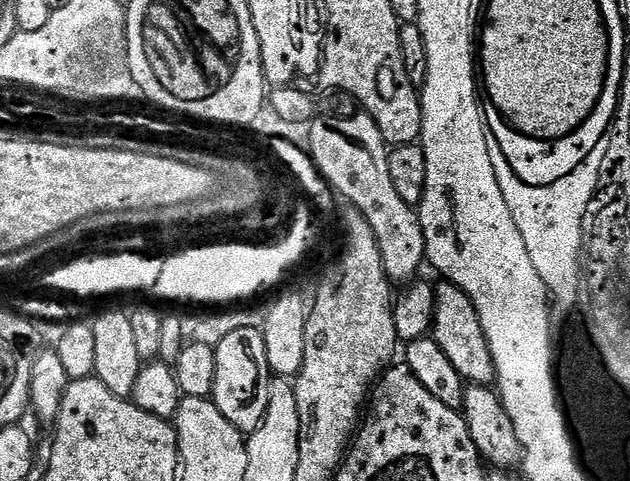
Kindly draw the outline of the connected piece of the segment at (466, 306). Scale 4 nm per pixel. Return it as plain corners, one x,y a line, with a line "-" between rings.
447,281
435,284
436,304
432,318
431,338
450,357
450,365
458,369
461,379
472,385
492,385
496,382
496,366
490,353
490,345
486,341
486,333
480,324
478,313
470,301
470,297
462,289
458,289

